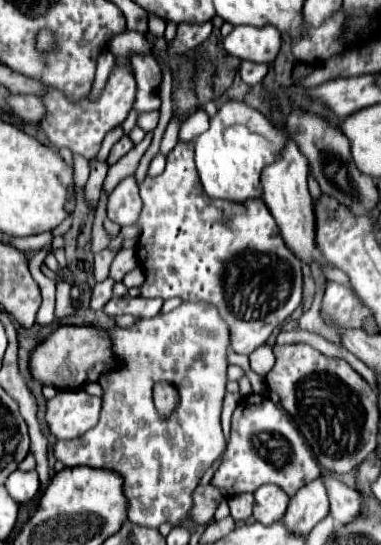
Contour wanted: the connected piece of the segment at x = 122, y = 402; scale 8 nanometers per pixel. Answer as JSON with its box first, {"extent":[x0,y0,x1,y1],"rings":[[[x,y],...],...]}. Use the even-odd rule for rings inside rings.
{"extent":[53,301,231,527],"rings":[[[197,301],[197,303],[181,303],[177,309],[169,311],[167,315],[165,313],[159,313],[155,317],[149,317],[149,319],[137,319],[131,327],[113,327],[107,331],[109,335],[109,343],[111,343],[111,353],[113,353],[113,359],[117,361],[117,369],[105,373],[99,377],[99,385],[103,389],[103,397],[101,397],[101,415],[99,415],[99,423],[89,429],[85,435],[77,437],[77,439],[71,439],[71,441],[57,441],[55,447],[53,447],[53,455],[55,459],[59,459],[65,467],[77,467],[77,465],[85,465],[85,467],[95,467],[95,469],[111,469],[115,473],[119,473],[123,477],[123,493],[125,493],[125,499],[127,499],[127,519],[131,523],[137,523],[137,525],[145,525],[145,527],[159,527],[163,521],[171,521],[173,525],[179,525],[183,523],[183,519],[187,519],[187,513],[189,509],[193,507],[193,499],[191,499],[191,493],[193,489],[199,485],[199,479],[201,475],[207,471],[207,467],[213,465],[215,459],[221,457],[221,453],[225,451],[225,437],[223,437],[223,431],[221,431],[221,405],[223,405],[223,395],[225,395],[225,385],[227,385],[227,353],[231,349],[231,337],[229,337],[229,327],[227,323],[221,319],[219,311],[215,305],[209,305],[205,301]],[[155,381],[173,381],[173,385],[177,385],[183,401],[181,401],[181,407],[179,411],[169,419],[161,419],[157,417],[157,411],[155,411],[155,405],[153,405],[153,385]]]}

